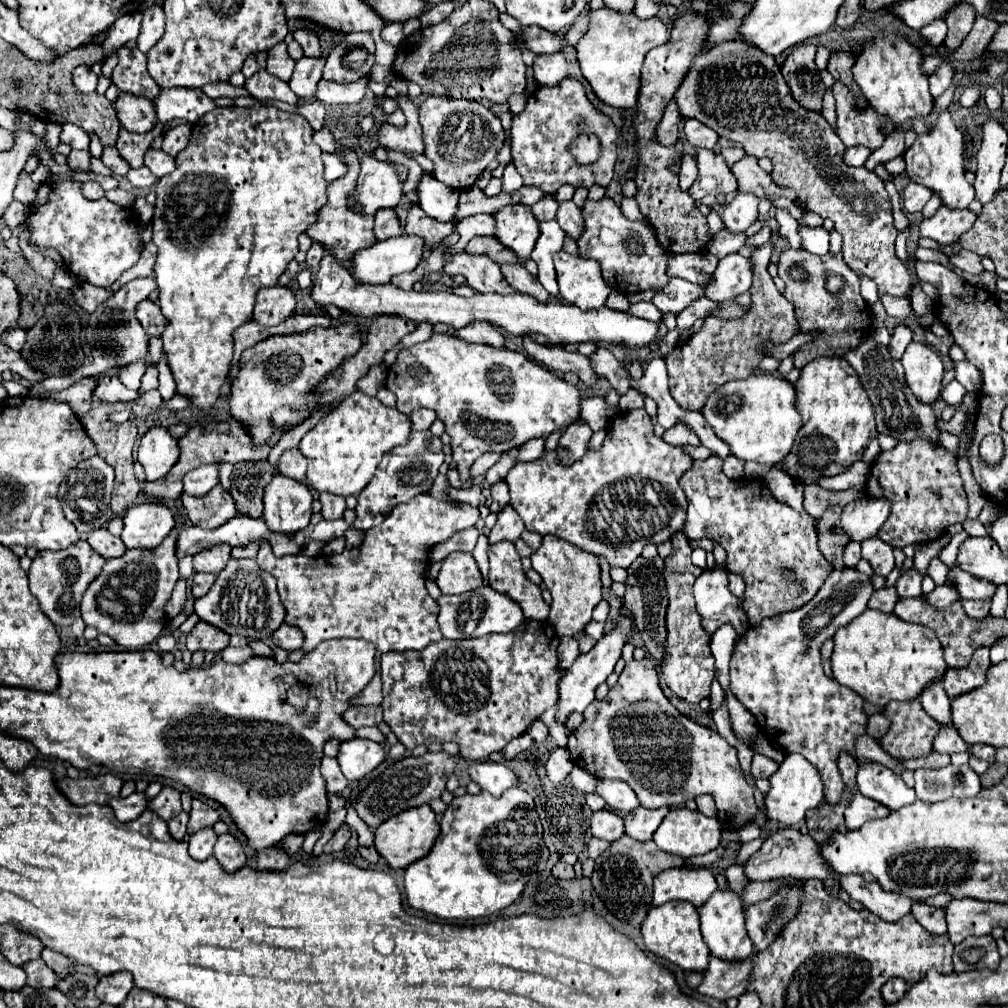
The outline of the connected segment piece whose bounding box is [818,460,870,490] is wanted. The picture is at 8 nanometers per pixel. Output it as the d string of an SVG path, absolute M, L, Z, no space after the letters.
M858 460L856 464L852 464L852 468L848 468L846 472L834 476L834 478L820 478L818 484L824 486L824 488L832 488L832 490L848 490L848 488L854 488L854 486L864 486L866 478L868 478L868 470L870 470L870 464Z

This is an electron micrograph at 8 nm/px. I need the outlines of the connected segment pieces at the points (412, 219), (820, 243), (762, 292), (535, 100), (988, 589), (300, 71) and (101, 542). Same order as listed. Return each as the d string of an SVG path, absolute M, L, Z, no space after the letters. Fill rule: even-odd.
M412 206L408 210L404 232L420 236L420 238L424 238L428 248L436 248L442 238L446 238L448 234L454 232L454 222L432 220L420 206Z
M798 228L804 248L816 256L824 256L830 252L830 236L824 228Z
M772 234L772 238L758 246L752 256L752 270L754 270L754 282L752 282L752 306L750 312L738 320L720 320L720 318L706 318L702 330L694 332L690 340L686 340L682 346L678 346L674 352L666 356L668 366L668 378L670 378L670 392L674 400L688 410L700 410L706 402L706 398L728 380L736 378L748 378L756 372L758 362L762 360L762 342L772 340L776 344L786 342L794 334L798 334L798 322L792 310L792 304L776 290L772 276L768 274L770 256L774 252L774 242L778 240L778 234Z
M574 78L562 80L558 88L538 88L536 94L530 96L526 110L512 116L510 134L512 162L526 186L536 186L546 194L552 194L562 184L570 184L574 188L590 188L596 184L606 188L612 180L616 164L616 126L590 104L582 84ZM578 134L596 134L602 142L602 156L592 166L578 166L568 152L570 142Z
M958 566L950 568L946 582L950 582L962 600L988 600L994 596L996 586L988 580L978 580L976 576L960 570Z
M300 58L296 62L292 80L288 82L292 92L298 98L310 100L316 94L316 84L322 78L322 68L324 68L324 58Z
M100 528L96 532L88 532L88 536L84 536L84 538L92 546L92 550L96 554L100 554L104 560L120 558L126 552L124 542L118 536L112 536L106 528Z

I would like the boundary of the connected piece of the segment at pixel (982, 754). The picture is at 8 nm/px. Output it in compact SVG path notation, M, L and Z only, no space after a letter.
M974 744L974 746L970 746L970 752L986 762L992 762L992 756L994 756L994 748L988 744Z

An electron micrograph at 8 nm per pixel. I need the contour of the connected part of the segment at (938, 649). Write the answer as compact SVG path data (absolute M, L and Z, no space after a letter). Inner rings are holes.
M868 608L848 626L838 628L832 670L838 684L854 690L874 706L886 706L890 700L914 700L926 686L940 682L948 670L942 654L942 644L930 628Z

